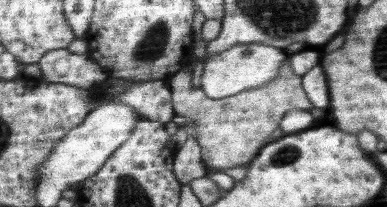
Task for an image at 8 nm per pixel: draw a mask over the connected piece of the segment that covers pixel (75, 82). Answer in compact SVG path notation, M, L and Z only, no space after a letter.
M67 48L49 51L39 60L43 80L51 84L91 88L109 77L88 53L75 54Z

